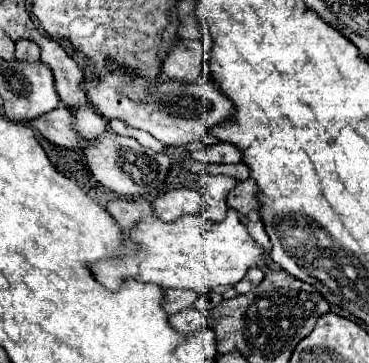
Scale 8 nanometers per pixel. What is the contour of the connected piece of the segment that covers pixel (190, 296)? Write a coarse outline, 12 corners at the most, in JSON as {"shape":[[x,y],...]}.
{"shape":[[167,289],[161,307],[167,315],[189,308],[200,297],[192,290]]}

